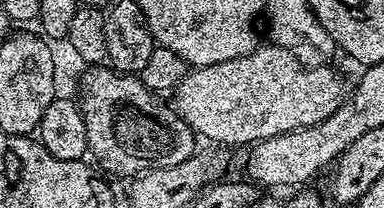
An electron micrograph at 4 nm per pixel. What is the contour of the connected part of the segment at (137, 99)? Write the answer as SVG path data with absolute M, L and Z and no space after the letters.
M94 64L83 70L86 71L82 74L80 105L84 128L88 128L89 153L92 158L94 154L93 161L107 175L137 176L147 170L179 166L184 160L195 157L194 129L176 113L169 101L148 89L141 77L119 74L106 64Z

